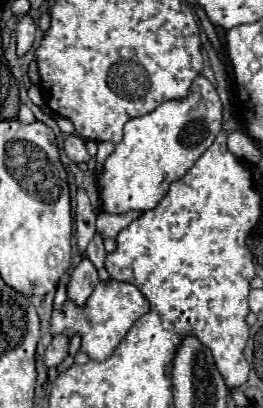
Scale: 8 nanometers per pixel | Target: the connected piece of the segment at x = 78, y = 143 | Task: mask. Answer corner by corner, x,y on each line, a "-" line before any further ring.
76,134
66,136
66,140
64,140
64,150
66,150
68,158
74,160
76,164
90,160
90,154
88,154
88,150
86,150
86,146
84,146
84,140
82,140
80,136
76,136

